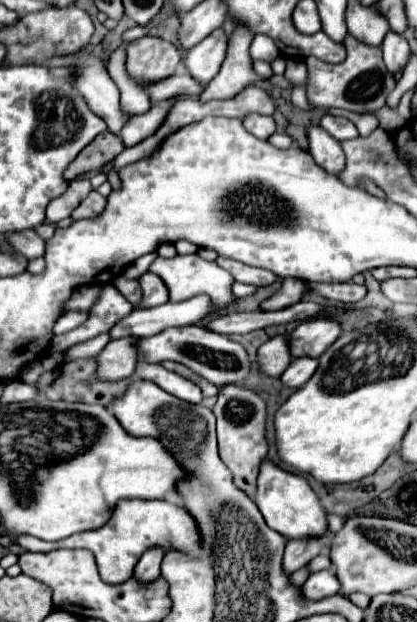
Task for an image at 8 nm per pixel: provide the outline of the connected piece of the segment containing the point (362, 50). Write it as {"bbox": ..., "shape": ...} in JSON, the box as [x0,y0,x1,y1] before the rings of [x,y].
{"bbox":[305,34,395,112],"shape":[[[351,34],[345,40],[347,58],[341,64],[325,64],[313,56],[305,58],[307,64],[307,100],[313,108],[345,108],[351,112],[375,112],[385,106],[389,92],[395,88],[395,78],[389,74],[381,60],[381,48],[371,48],[357,42]]]}

